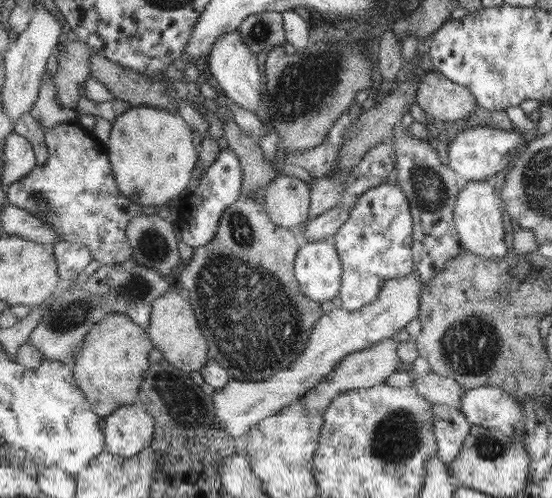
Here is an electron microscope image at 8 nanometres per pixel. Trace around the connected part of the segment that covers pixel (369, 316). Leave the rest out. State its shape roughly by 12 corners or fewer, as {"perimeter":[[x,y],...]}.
{"perimeter":[[415,270],[355,312],[335,307],[269,380],[215,392],[215,426],[245,439],[342,358],[397,338],[420,315]]}

